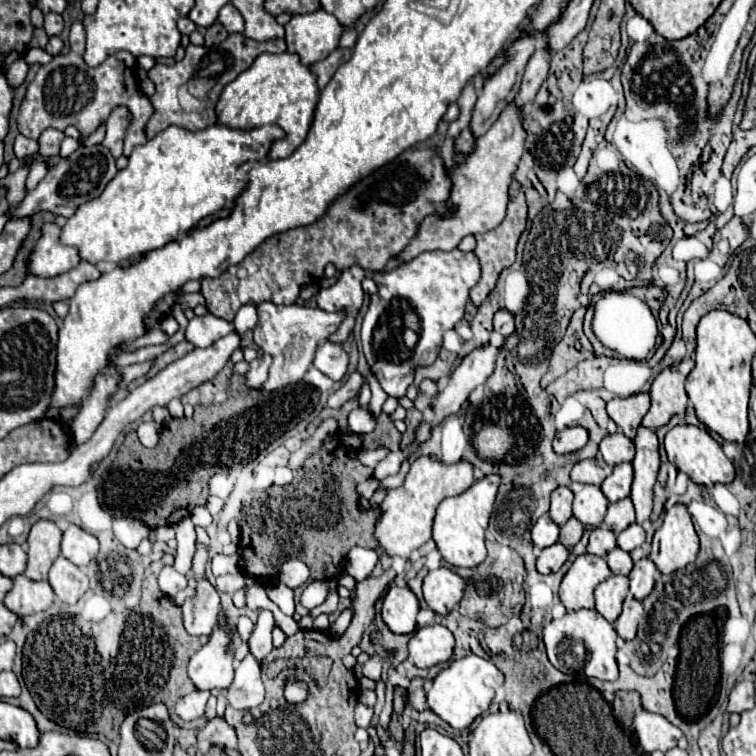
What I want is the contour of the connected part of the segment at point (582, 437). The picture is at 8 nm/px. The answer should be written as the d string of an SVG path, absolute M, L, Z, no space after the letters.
M566 427L556 433L554 437L554 451L556 453L574 453L588 443L588 431L584 427Z

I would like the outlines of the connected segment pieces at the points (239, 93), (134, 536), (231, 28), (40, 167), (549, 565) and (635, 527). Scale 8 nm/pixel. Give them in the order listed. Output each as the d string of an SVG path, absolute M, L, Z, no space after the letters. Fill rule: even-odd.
M260 53L246 71L224 87L216 105L216 115L218 123L238 129L252 129L272 123L280 125L286 131L286 137L272 145L268 159L282 159L292 155L292 151L304 143L314 121L318 97L320 89L316 85L316 75L308 65L302 65L298 53Z
M114 519L114 535L118 537L118 541L128 547L128 549L136 549L140 545L140 541L144 537L148 537L148 527L142 525L142 521L134 521L134 519Z
M230 3L224 5L224 7L220 9L220 17L218 17L218 21L224 25L224 29L226 29L228 33L242 33L242 29L244 29L242 15L240 15Z
M44 162L34 164L26 180L27 191L34 189L38 183L46 176L49 169Z
M554 543L540 553L540 557L536 561L536 569L538 569L538 573L544 573L544 575L556 573L564 565L566 559L568 559L568 549L562 543Z
M632 523L630 527L626 527L620 535L618 535L618 547L622 551L632 551L636 547L640 547L644 543L644 529L638 525L638 523Z

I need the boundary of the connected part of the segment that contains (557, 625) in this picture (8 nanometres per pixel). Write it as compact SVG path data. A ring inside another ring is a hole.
M594 609L568 611L562 619L554 619L544 627L544 645L550 663L562 673L584 673L602 681L614 681L618 677L616 667L616 629Z

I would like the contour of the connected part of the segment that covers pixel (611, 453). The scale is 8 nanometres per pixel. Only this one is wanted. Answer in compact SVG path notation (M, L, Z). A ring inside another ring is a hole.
M618 431L614 435L604 437L604 441L600 443L600 453L610 467L616 467L620 463L634 459L634 443Z

